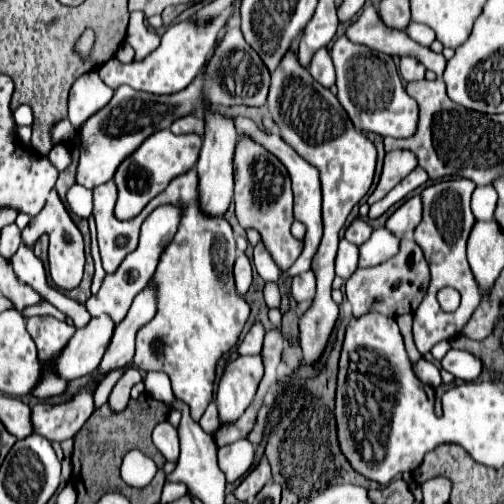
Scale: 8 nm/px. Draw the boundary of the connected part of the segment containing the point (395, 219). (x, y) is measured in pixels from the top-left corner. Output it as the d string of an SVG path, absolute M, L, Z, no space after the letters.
M413 196L389 216L385 228L389 228L389 232L393 232L395 236L401 236L411 234L419 222L421 222L421 198Z

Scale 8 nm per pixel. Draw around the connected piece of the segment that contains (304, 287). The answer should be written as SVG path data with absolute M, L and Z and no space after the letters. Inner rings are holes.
M303 272L301 276L291 278L289 296L295 302L311 302L315 296L315 276L313 272Z

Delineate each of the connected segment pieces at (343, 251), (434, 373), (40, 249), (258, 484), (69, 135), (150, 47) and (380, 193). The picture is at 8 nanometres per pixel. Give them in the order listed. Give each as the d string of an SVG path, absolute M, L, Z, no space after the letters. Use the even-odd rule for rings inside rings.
M345 238L339 240L339 250L335 256L335 274L347 280L357 270L357 258L359 250L355 244L349 244Z
M425 358L413 362L413 372L415 372L415 376L417 376L421 382L425 382L425 384L429 384L429 386L433 386L433 388L437 388L437 386L441 384L439 368L437 368L433 362L427 362Z
M44 234L36 241L36 243L33 246L33 250L34 250L35 255L37 253L38 257L41 258L41 260L44 263L44 266L46 268L48 284L50 286L56 288L53 281L50 278L49 271L47 269L48 268L48 264L47 264L47 262L48 262L48 244L49 244L49 237L47 234Z
M261 458L261 462L241 480L241 484L235 488L235 498L241 502L252 502L255 494L271 480L271 468L269 462L265 458Z
M59 120L59 124L53 126L53 146L57 144L71 144L75 138L75 128L69 124L69 120Z
M133 12L129 20L127 42L135 48L135 60L143 60L149 52L153 52L159 46L159 40L161 36L145 26L143 12Z
M409 150L387 152L385 160L383 160L381 178L379 178L373 194L367 198L367 202L373 204L373 202L381 200L389 192L389 188L393 188L397 182L401 182L415 166L417 166L417 156L413 152L409 152Z

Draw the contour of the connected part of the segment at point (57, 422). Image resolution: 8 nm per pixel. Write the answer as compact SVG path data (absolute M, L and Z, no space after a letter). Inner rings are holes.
M89 384L63 404L31 406L33 432L45 436L51 442L63 442L67 438L73 438L95 410L95 388L97 384Z

